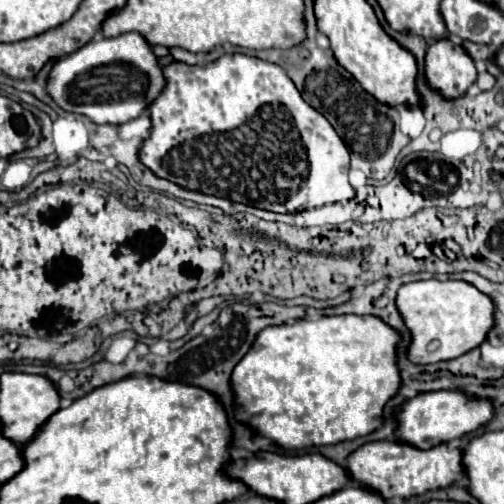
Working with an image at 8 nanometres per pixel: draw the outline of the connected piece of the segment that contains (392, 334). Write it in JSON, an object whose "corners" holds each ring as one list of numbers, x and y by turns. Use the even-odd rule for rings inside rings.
{"corners":[[346,314,346,316,324,316,320,320,298,320,294,324,282,324,282,326,272,326,264,328,258,336,254,346,250,348,248,356,240,360,236,366,236,372,232,372,232,386,236,392,236,418,250,424,260,436,268,436,276,440,282,448,310,448,310,446,324,446,324,444,338,444,344,440,354,440,358,436,366,436,384,424,384,406,390,398,394,398,402,386,402,376,398,368,398,344,402,336,396,332,392,326,384,324,378,316,356,316,356,314]]}

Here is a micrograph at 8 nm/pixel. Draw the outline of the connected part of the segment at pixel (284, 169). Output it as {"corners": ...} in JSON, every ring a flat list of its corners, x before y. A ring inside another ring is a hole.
{"corners":[[224,54,208,66,174,62,164,68,164,76,168,76,168,88,150,108,152,130,140,152,142,164,156,176,190,190,284,214,354,196,354,188,348,182,348,148,330,122,302,100,294,82,278,64,246,54]]}

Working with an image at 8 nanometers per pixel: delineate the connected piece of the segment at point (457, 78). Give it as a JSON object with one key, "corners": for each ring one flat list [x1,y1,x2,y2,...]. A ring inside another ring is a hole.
{"corners":[[440,38,432,42,426,52,426,78,434,88,442,90,442,94,446,94,448,98,456,98,462,96,474,84,476,64,464,46,452,46,452,40]]}

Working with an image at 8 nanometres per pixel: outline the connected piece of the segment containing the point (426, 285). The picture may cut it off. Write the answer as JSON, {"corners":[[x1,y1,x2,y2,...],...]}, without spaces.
{"corners":[[424,280,404,284,398,292,396,306,404,316,404,324,412,332,408,358,414,364,436,364,458,358,478,348,494,328,494,302,476,286,462,280]]}

